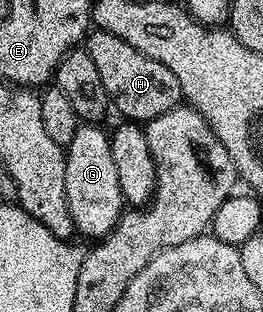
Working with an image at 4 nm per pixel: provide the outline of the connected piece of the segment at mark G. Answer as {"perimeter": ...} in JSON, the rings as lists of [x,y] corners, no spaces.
{"perimeter":[[[98,124],[79,125],[76,136],[72,136],[70,145],[65,147],[66,163],[64,164],[64,192],[68,212],[74,221],[75,231],[90,240],[101,240],[112,232],[112,228],[124,213],[124,203],[120,192],[120,179],[116,176],[116,163],[112,161],[110,134],[102,131]]]}

